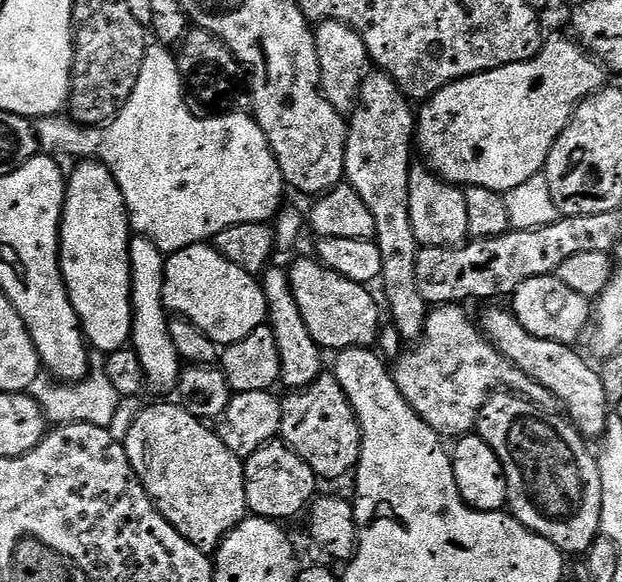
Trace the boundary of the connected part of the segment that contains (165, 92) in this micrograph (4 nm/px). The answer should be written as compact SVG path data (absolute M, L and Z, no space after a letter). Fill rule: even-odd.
M160 43L146 44L145 54L143 55L143 71L139 71L139 83L135 83L135 91L131 91L131 99L117 112L117 116L108 125L100 127L82 127L76 121L65 115L55 117L36 118L35 128L37 130L37 148L45 155L58 155L57 153L70 153L76 159L92 159L100 161L111 171L115 183L119 183L119 191L123 191L125 206L129 212L129 224L134 234L143 236L155 247L163 251L176 251L186 249L192 245L204 245L212 242L213 238L219 235L219 231L227 231L227 227L235 227L239 223L269 223L276 218L283 208L281 200L285 197L287 182L283 171L277 162L277 156L273 154L271 143L267 135L259 127L256 117L245 113L225 113L222 117L196 117L189 110L189 105L185 102L186 86L179 67L177 66L176 56L166 46Z

